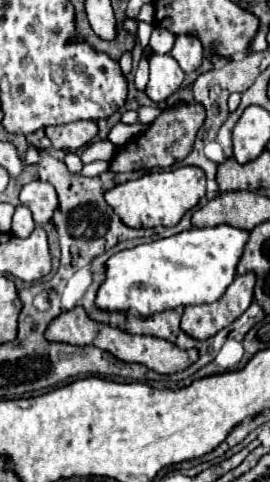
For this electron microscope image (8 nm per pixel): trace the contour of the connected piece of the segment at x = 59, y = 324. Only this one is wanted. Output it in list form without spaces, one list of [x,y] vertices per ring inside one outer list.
[[[75,306],[73,310],[63,312],[61,316],[57,316],[49,324],[45,336],[51,342],[65,342],[65,344],[75,344],[75,346],[85,346],[85,344],[97,346],[101,350],[107,350],[107,352],[115,354],[123,362],[139,362],[139,364],[145,364],[147,368],[151,368],[157,374],[175,374],[175,372],[181,372],[181,370],[189,368],[199,358],[199,352],[195,348],[183,350],[183,348],[175,346],[173,342],[163,340],[163,338],[157,338],[157,336],[135,336],[135,334],[129,334],[125,330],[119,330],[119,328],[115,328],[111,324],[95,322],[95,320],[91,320],[87,316],[85,308],[81,308],[81,306]]]

